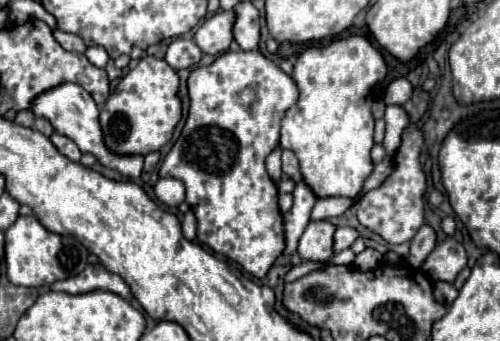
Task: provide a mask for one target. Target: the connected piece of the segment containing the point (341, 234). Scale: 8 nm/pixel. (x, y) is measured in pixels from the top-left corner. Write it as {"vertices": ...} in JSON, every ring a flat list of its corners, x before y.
{"vertices":[[337,228,333,236,333,246,351,246,359,238,359,232,353,228]]}

